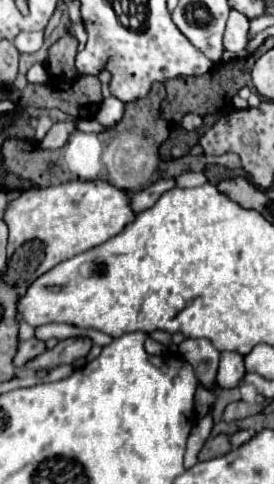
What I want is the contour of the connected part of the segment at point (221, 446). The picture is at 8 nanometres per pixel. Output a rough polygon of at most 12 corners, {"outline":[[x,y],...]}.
{"outline":[[227,435],[211,437],[199,451],[199,461],[225,455]]}

